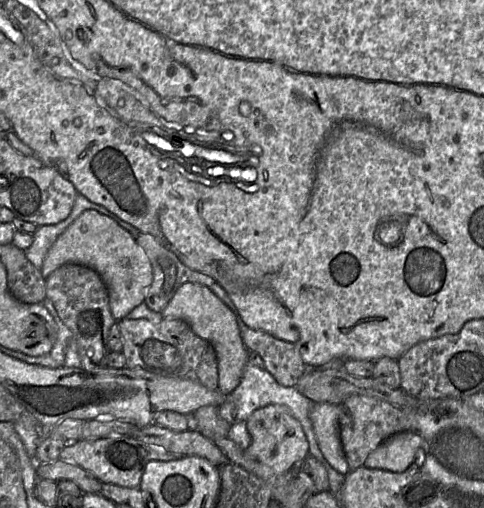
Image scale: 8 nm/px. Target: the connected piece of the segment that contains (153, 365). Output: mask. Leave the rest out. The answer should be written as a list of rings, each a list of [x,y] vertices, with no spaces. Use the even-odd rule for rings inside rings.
[[[163,318],[154,323],[147,319],[116,321],[122,335],[122,353],[125,367],[142,368],[164,376],[194,379],[210,390],[218,390],[217,357],[213,346],[197,336],[190,326],[181,319]]]

